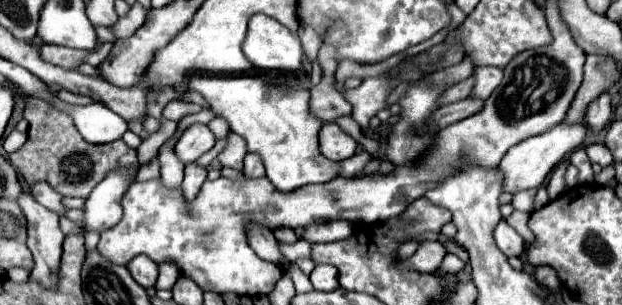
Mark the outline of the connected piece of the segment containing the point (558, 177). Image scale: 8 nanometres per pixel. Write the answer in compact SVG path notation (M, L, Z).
M563 162L563 164L559 164L559 166L553 170L551 178L549 178L549 184L547 184L547 192L549 192L549 198L551 198L551 200L559 198L559 196L563 194L563 190L565 190L563 174L565 174L565 168L567 168L567 164L569 164L569 162Z

